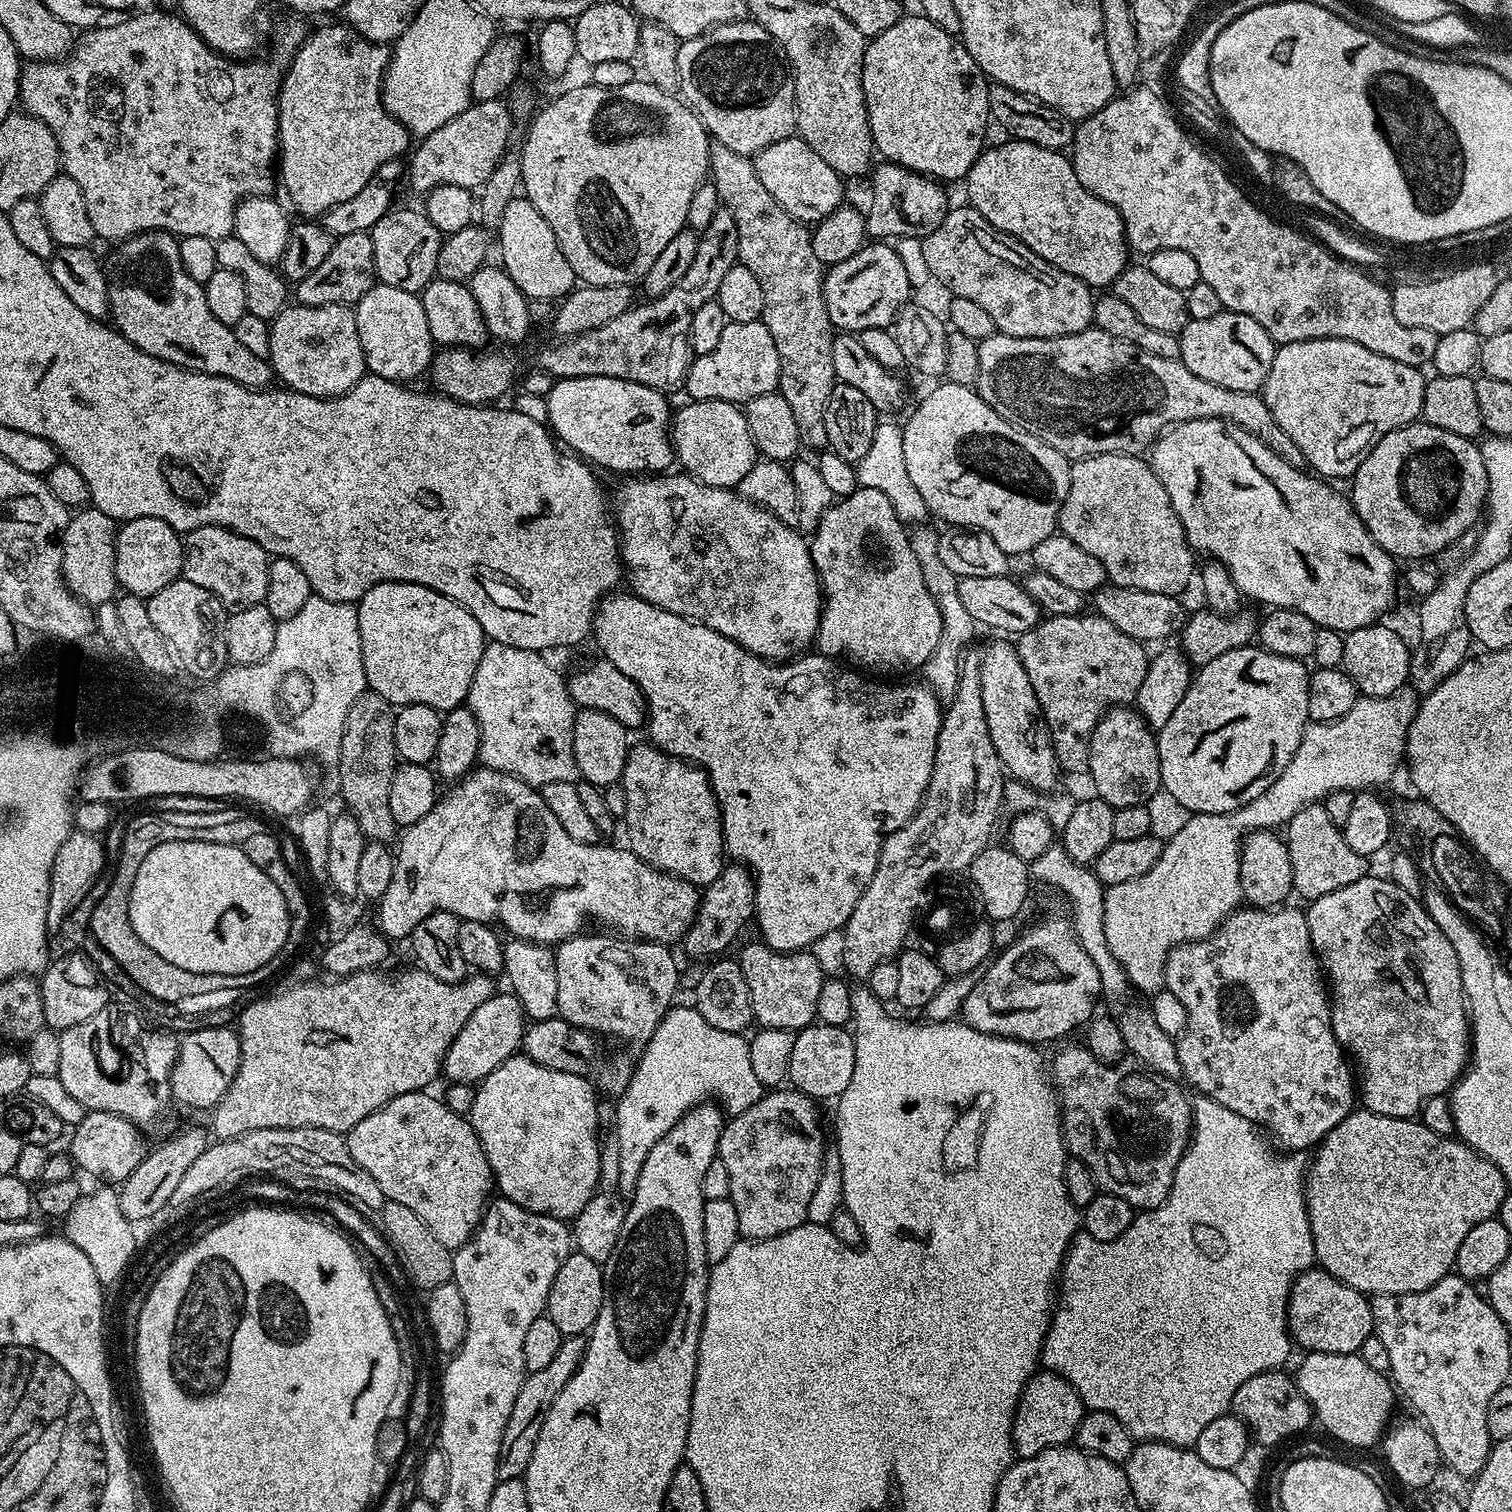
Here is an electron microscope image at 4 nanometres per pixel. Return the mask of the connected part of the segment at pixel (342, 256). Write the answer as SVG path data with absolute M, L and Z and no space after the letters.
M366 232L337 236L332 241L330 255L318 265L318 270L299 281L294 288L294 300L306 306L330 306L331 304L356 305L377 283L374 266L374 242Z

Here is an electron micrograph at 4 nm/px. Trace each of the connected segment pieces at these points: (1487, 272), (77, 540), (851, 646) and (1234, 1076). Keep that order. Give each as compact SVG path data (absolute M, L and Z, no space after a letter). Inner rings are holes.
M1468 268L1466 272L1448 277L1448 280L1443 280L1439 284L1422 285L1421 288L1400 288L1399 292L1392 293L1394 314L1397 316L1398 322L1402 322L1402 326L1430 330L1439 337L1450 334L1450 330L1472 328L1478 310L1482 310L1482 306L1490 298L1490 294L1494 294L1494 290L1499 286L1496 282L1496 275L1497 270L1493 268Z
M88 506L77 511L68 521L62 533L62 570L68 589L89 606L111 601L118 592L116 579L117 521L111 520L98 509ZM116 592L116 593L115 593ZM113 595L113 596L112 596ZM112 596L112 597L111 597Z
M857 487L856 491L848 496L833 502L826 510L826 514L822 514L818 526L810 536L812 561L820 579L822 593L820 625L814 641L815 647L820 647L817 648L819 655L833 657L841 662L847 662L865 673L879 674L884 678L891 677L888 676L891 672L912 672L915 668L916 671L923 669L924 663L930 658L930 654L934 654L934 646L938 646L938 638L942 636L942 614L938 610L936 596L930 594L930 590L926 590L926 582L922 579L922 566L918 566L918 558L914 558L914 550L910 550L909 535L909 529L904 521L898 518L898 514L894 514L894 506L890 506L890 498L886 498L886 494L882 494L882 490Z
M1241 906L1235 912L1231 912L1205 940L1190 940L1171 948L1164 963L1163 987L1170 994L1174 994L1174 998L1178 998L1178 1002L1182 1002L1182 1006L1186 1006L1188 1021L1184 1031L1176 1040L1176 1057L1180 1063L1183 1079L1188 1079L1197 1088L1195 1091L1199 1095L1208 1096L1214 1102L1226 1106L1226 1110L1234 1110L1234 1114L1240 1114L1251 1124L1267 1130L1270 1136L1270 1131L1272 1131L1273 1137L1271 1136L1271 1139L1277 1145L1280 1143L1284 1147L1281 1149L1293 1153L1311 1149L1319 1144L1324 1139L1325 1134L1334 1130L1334 1126L1338 1126L1338 1122L1342 1122L1342 1118L1346 1118L1354 1110L1354 1072L1350 1067L1349 1057L1334 1038L1330 996L1326 991L1325 981L1322 979L1322 969L1316 958L1316 951L1310 942L1308 917L1301 909L1299 912L1296 908L1288 907L1254 908Z

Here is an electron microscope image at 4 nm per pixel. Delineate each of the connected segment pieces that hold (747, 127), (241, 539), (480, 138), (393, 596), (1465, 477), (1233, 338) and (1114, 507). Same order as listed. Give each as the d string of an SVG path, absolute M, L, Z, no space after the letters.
M751 18L716 24L700 36L680 41L678 50L679 95L699 116L709 137L738 154L755 157L766 146L782 142L796 132L795 88L790 64L775 38Z
M218 526L196 528L187 533L183 541L183 579L194 582L194 586L202 586L202 590L213 592L228 610L249 608L263 601L270 557L258 542Z
M503 99L472 102L464 113L458 114L456 118L451 118L450 122L439 126L438 130L434 130L417 143L420 145L417 146L416 153L414 153L415 148L411 153L412 161L407 161L406 164L406 184L408 180L409 186L414 191L420 192L419 194L427 194L440 184L479 189L490 178L491 172L510 148L508 139L512 136L512 122L514 122L513 110Z
M387 580L366 590L366 594L356 604L356 613L364 673L371 691L386 698L393 706L421 704L441 714L447 714L467 701L486 645L484 631L482 626L478 626L474 614L426 586L407 584L401 580Z
M1423 422L1407 424L1405 428L1394 430L1381 438L1369 450L1368 457L1358 466L1350 483L1352 508L1358 518L1362 518L1370 538L1374 538L1382 550L1400 562L1424 562L1436 558L1432 556L1438 555L1443 548L1451 544L1453 547L1462 534L1477 527L1488 499L1488 479L1480 444L1475 439L1450 434L1450 430L1442 430Z
M1227 310L1214 314L1214 318L1189 320L1178 335L1179 360L1184 363L1186 370L1226 390L1260 392L1264 387L1264 379L1270 374L1278 347L1276 341L1266 334L1266 330L1262 330L1262 326L1258 326L1258 322L1254 322L1252 316Z
M1111 452L1085 456L1083 460L1075 461L1072 464L1070 490L1060 511L1058 528L1063 536L1070 538L1070 542L1078 542L1078 546L1082 546L1086 554L1094 554L1094 558L1102 562L1108 580L1118 586L1150 590L1150 594L1179 597L1180 591L1191 580L1193 583L1194 550L1188 545L1178 514L1174 514L1174 506L1170 502L1170 494L1166 494L1166 486L1158 482L1158 474L1154 474L1151 463L1139 455L1128 456L1124 452Z

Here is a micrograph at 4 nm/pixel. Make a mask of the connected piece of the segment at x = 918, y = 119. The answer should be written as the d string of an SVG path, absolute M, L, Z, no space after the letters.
M923 14L916 16L901 15L890 30L882 30L882 34L871 37L867 41L864 61L862 62L861 84L865 96L865 108L868 111L868 121L872 131L872 142L877 153L880 152L885 161L892 161L893 164L900 164L902 167L909 168L910 171L919 173L921 176L931 177L935 181L947 182L946 180L963 181L968 175L968 171L974 166L976 159L980 157L981 152L986 147L984 135L987 134L987 124L990 124L988 114L988 86L989 79L985 76L984 71L970 58L970 54L964 48L963 43L953 33L942 30L942 26L934 26Z

